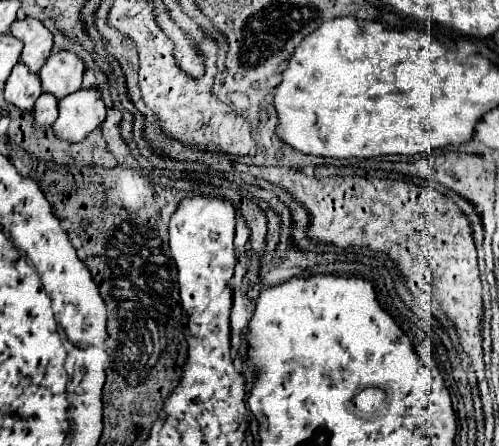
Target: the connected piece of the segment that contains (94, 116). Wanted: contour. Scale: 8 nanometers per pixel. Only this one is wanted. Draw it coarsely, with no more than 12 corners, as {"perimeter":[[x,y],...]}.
{"perimeter":[[94,88],[58,102],[56,138],[76,144],[96,130],[106,106]]}

